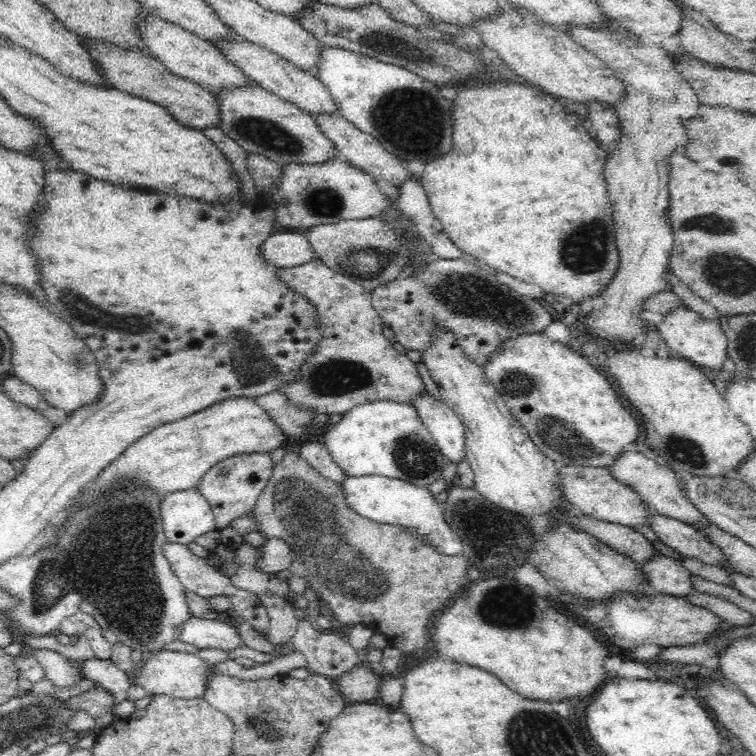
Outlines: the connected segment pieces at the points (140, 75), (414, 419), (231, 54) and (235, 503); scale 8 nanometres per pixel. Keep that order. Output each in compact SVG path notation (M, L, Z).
M80 38L81 43L89 50L95 64L101 68L103 78L110 89L115 89L140 99L158 104L170 112L180 125L192 129L210 129L220 126L220 103L212 93L191 80L180 78L170 72L158 59L140 49L124 49L106 39Z
M379 400L359 404L342 415L342 419L330 424L328 430L319 439L332 455L334 464L347 474L347 476L378 475L388 478L398 478L416 486L427 487L434 480L442 476L445 456L436 446L430 431L420 420L416 409L411 404L399 403L391 400Z
M220 39L213 40L211 43L225 56L228 62L237 64L238 68L243 70L244 74L247 74L247 77L263 90L312 114L337 114L342 117L340 111L336 109L332 95L328 93L326 86L317 79L312 71L299 69L281 56L248 41Z
M253 452L220 460L204 473L196 489L211 505L215 530L223 532L232 520L243 514L250 514L271 477L274 465L270 453Z

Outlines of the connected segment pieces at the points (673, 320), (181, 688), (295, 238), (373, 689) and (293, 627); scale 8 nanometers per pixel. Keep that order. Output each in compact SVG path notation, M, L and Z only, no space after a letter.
M680 307L663 316L661 323L656 323L657 332L665 340L667 348L680 359L712 370L724 368L727 362L727 336L718 321L705 319L700 313Z
M156 651L144 661L134 663L136 674L127 674L134 686L144 688L150 695L168 695L179 699L202 697L207 689L207 678L212 671L217 671L215 664L209 664L198 655L180 651Z
M288 231L271 234L261 244L261 258L281 269L310 262L315 252L303 231Z
M365 661L354 665L336 679L338 679L336 690L348 704L377 701L381 679Z
M260 594L258 601L268 610L268 630L266 630L268 642L273 645L288 643L298 630L295 607L287 598L274 594Z

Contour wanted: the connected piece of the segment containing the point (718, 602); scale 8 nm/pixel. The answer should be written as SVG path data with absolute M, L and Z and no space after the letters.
M692 591L692 594L686 594L684 599L690 602L690 604L702 607L718 615L730 627L743 627L755 624L755 617L750 612L738 608L736 604L732 604L728 600L722 600L718 596L710 596L710 594Z

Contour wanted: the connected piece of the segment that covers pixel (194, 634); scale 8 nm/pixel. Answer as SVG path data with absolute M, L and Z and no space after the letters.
M191 616L181 624L178 640L198 649L232 650L246 648L236 627L219 620L201 619Z

